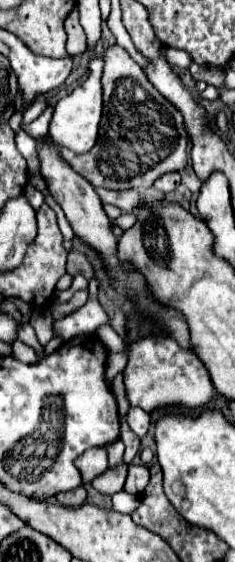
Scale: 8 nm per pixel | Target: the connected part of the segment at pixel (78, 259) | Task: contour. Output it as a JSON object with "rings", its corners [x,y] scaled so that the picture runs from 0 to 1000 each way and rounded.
{"rings":[[[302,447],[302,450],[294,450],[294,461],[285,461],[285,486],[345,486],[345,489],[362,489],[362,493],[387,496],[396,475],[387,475],[387,468],[362,461],[353,450]]]}

